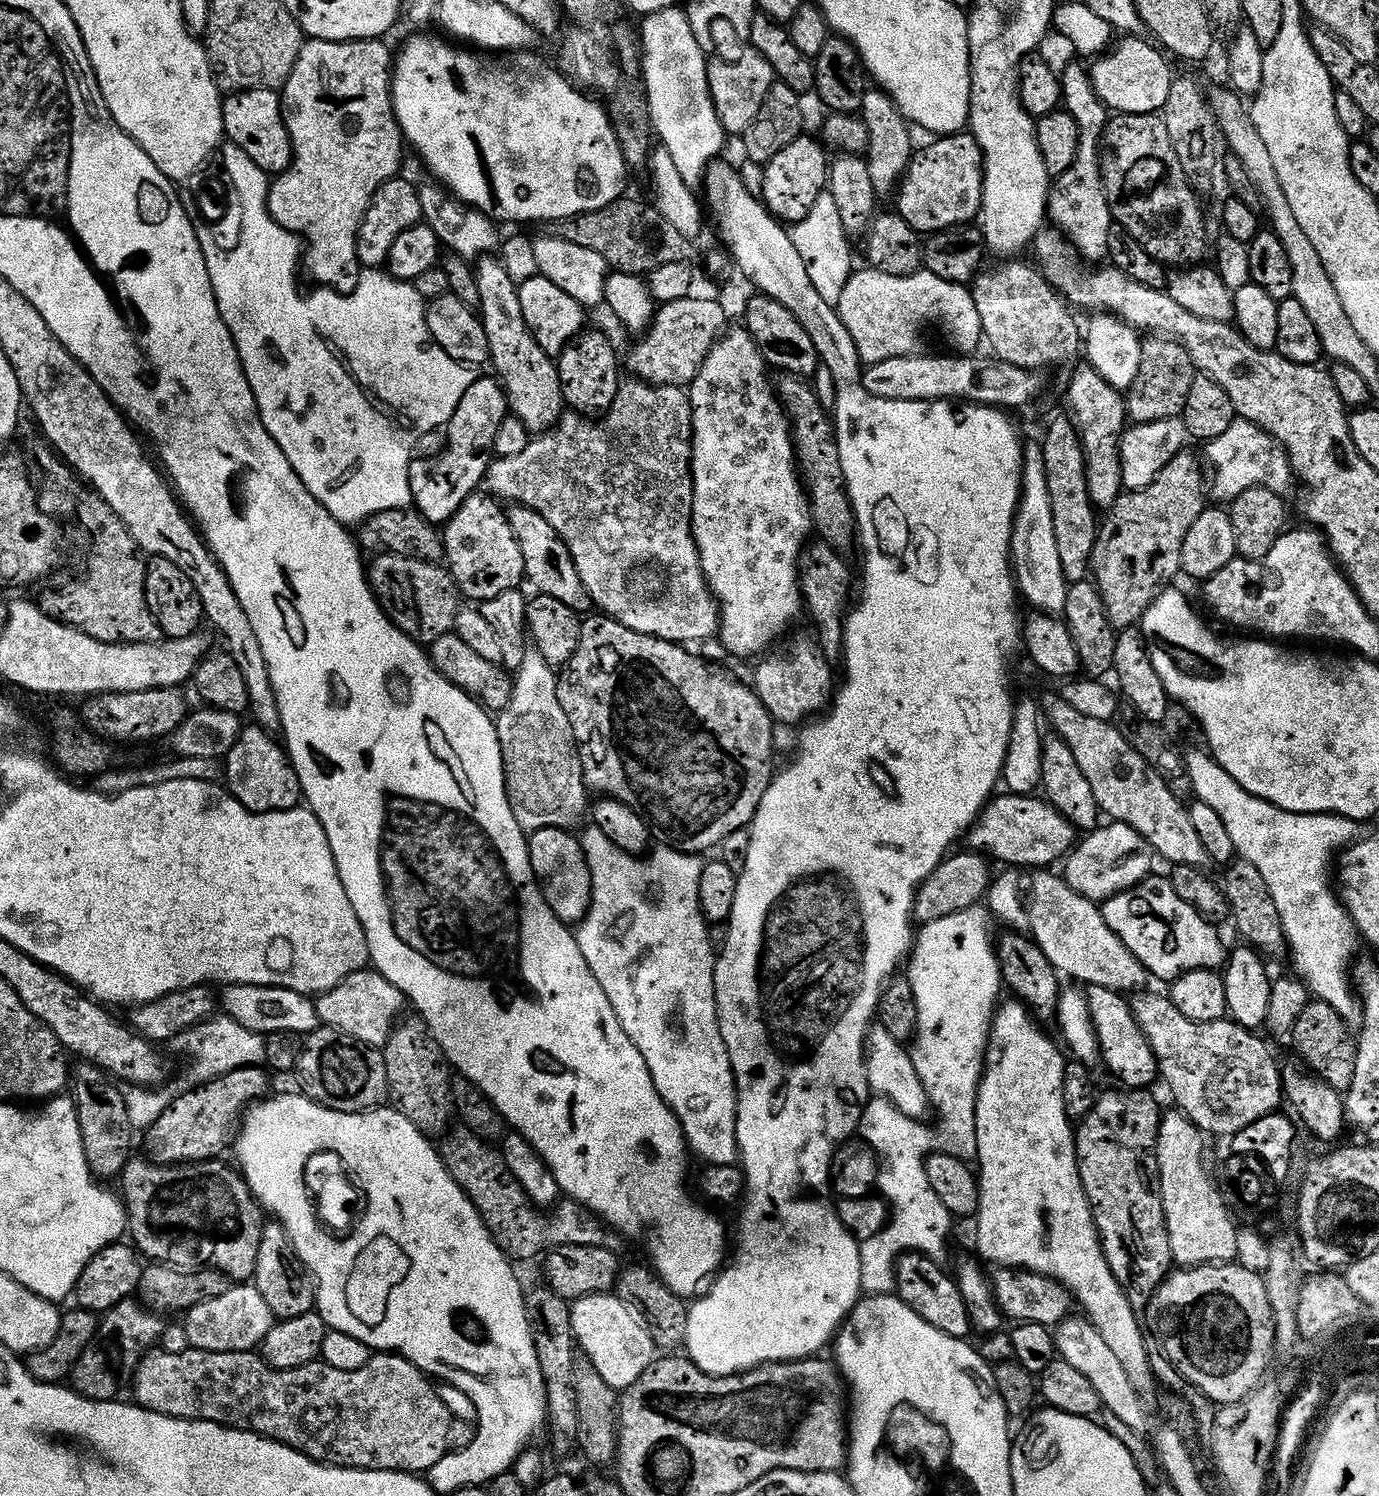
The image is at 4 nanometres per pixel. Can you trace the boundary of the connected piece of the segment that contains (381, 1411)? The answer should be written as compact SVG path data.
M161 1346L153 1347L141 1355L136 1363L132 1376L131 1399L141 1408L149 1408L152 1412L160 1412L163 1416L176 1416L179 1420L209 1420L215 1424L224 1424L227 1428L241 1428L243 1432L257 1432L267 1440L277 1440L280 1444L290 1446L302 1454L306 1454L319 1464L332 1464L335 1468L369 1468L370 1470L386 1470L387 1472L410 1472L413 1474L427 1473L434 1462L438 1462L444 1453L448 1451L446 1446L446 1430L450 1430L450 1422L453 1416L448 1412L442 1399L439 1398L437 1385L421 1370L414 1366L404 1356L398 1356L394 1352L377 1351L369 1355L367 1362L358 1366L358 1370L338 1370L338 1366L325 1364L317 1358L309 1364L294 1366L293 1368L272 1368L264 1361L263 1355L255 1351L247 1352L215 1352L214 1350L202 1350L184 1346L181 1352L167 1352Z

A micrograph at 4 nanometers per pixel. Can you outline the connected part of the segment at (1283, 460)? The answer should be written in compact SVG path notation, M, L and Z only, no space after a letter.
M1232 420L1222 434L1217 438L1207 441L1205 445L1205 459L1215 467L1210 472L1210 492L1220 500L1220 502L1231 502L1235 496L1242 494L1242 490L1250 490L1250 486L1264 484L1270 490L1281 494L1288 494L1292 484L1294 488L1294 473L1288 456L1284 453L1284 445L1279 444L1266 430L1254 426L1254 422Z

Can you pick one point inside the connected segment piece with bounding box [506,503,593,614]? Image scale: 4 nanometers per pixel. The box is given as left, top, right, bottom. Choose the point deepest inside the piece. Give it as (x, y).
(546, 559)

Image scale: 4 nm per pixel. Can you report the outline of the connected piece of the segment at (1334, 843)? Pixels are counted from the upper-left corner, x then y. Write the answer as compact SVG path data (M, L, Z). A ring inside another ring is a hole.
M1189 751L1184 764L1188 767L1195 799L1206 802L1206 806L1217 812L1226 830L1230 830L1230 838L1234 838L1236 856L1250 862L1258 869L1258 874L1262 874L1262 882L1266 882L1266 890L1270 890L1270 898L1274 898L1274 906L1278 906L1287 947L1292 947L1295 975L1320 1000L1335 1009L1350 1007L1354 996L1348 993L1350 976L1348 980L1344 971L1356 948L1356 940L1358 944L1358 933L1330 883L1330 865L1334 854L1352 843L1353 821L1335 816L1333 812L1282 810L1242 790L1207 751Z

